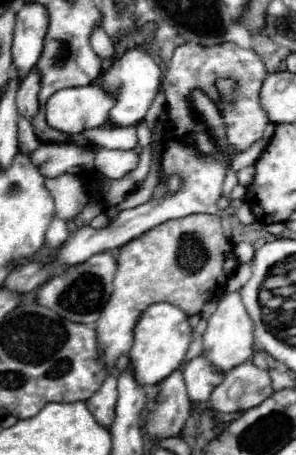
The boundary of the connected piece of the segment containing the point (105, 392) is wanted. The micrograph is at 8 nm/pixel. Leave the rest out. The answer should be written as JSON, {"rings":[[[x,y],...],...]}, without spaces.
{"rings":[[[108,376],[108,378],[104,380],[102,388],[100,388],[92,398],[88,398],[90,412],[94,412],[94,416],[96,416],[96,420],[98,420],[100,424],[106,424],[106,426],[112,424],[116,400],[118,400],[116,378],[114,378],[114,376]]]}

